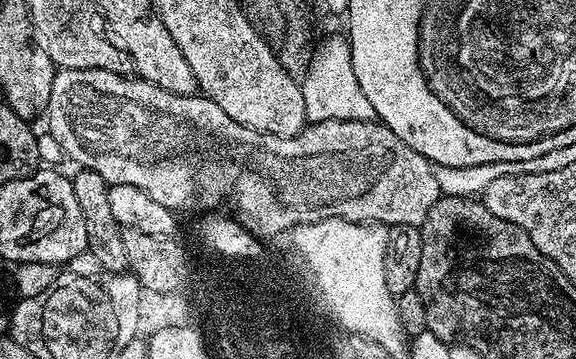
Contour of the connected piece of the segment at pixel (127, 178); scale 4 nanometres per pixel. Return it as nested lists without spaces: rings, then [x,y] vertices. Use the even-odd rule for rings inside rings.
[[[59,69],[53,79],[53,91],[49,95],[45,120],[47,120],[47,129],[51,132],[52,139],[63,148],[64,155],[69,160],[76,161],[79,169],[97,171],[97,175],[101,175],[101,179],[105,179],[108,186],[141,187],[141,191],[145,191],[145,195],[150,195],[152,199],[157,199],[157,203],[176,211],[182,211],[182,209],[219,211],[224,208],[222,205],[228,205],[231,208],[227,208],[230,216],[257,238],[260,238],[263,233],[268,233],[271,239],[278,239],[283,232],[284,236],[296,225],[309,226],[318,221],[330,221],[333,217],[388,227],[392,225],[422,226],[433,203],[437,203],[441,196],[435,174],[436,166],[427,161],[425,155],[413,151],[413,147],[409,147],[409,143],[397,139],[397,135],[393,135],[393,131],[389,131],[387,125],[375,119],[371,121],[317,122],[308,124],[295,137],[278,137],[268,133],[259,133],[255,129],[250,129],[229,119],[229,115],[225,115],[225,111],[221,111],[221,107],[217,107],[217,103],[213,103],[207,97],[173,95],[169,91],[143,80],[138,75],[110,73],[104,69]]]

